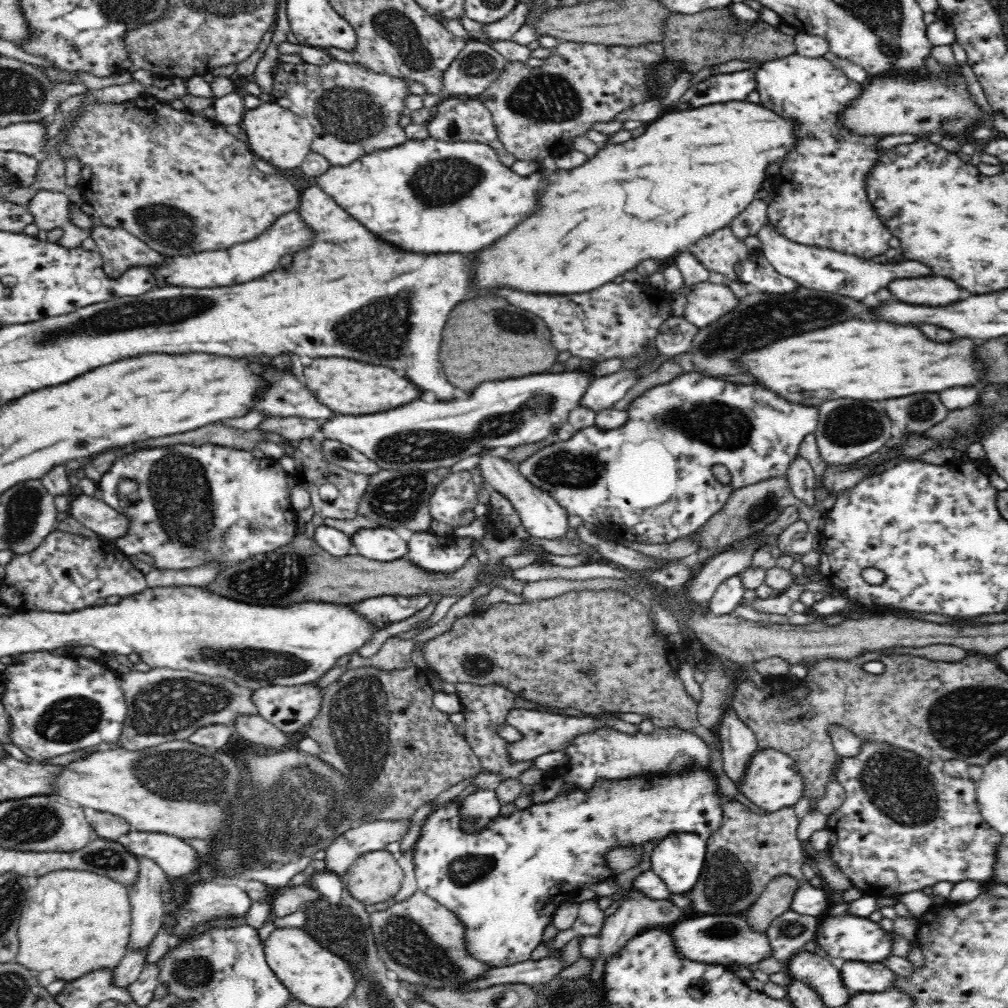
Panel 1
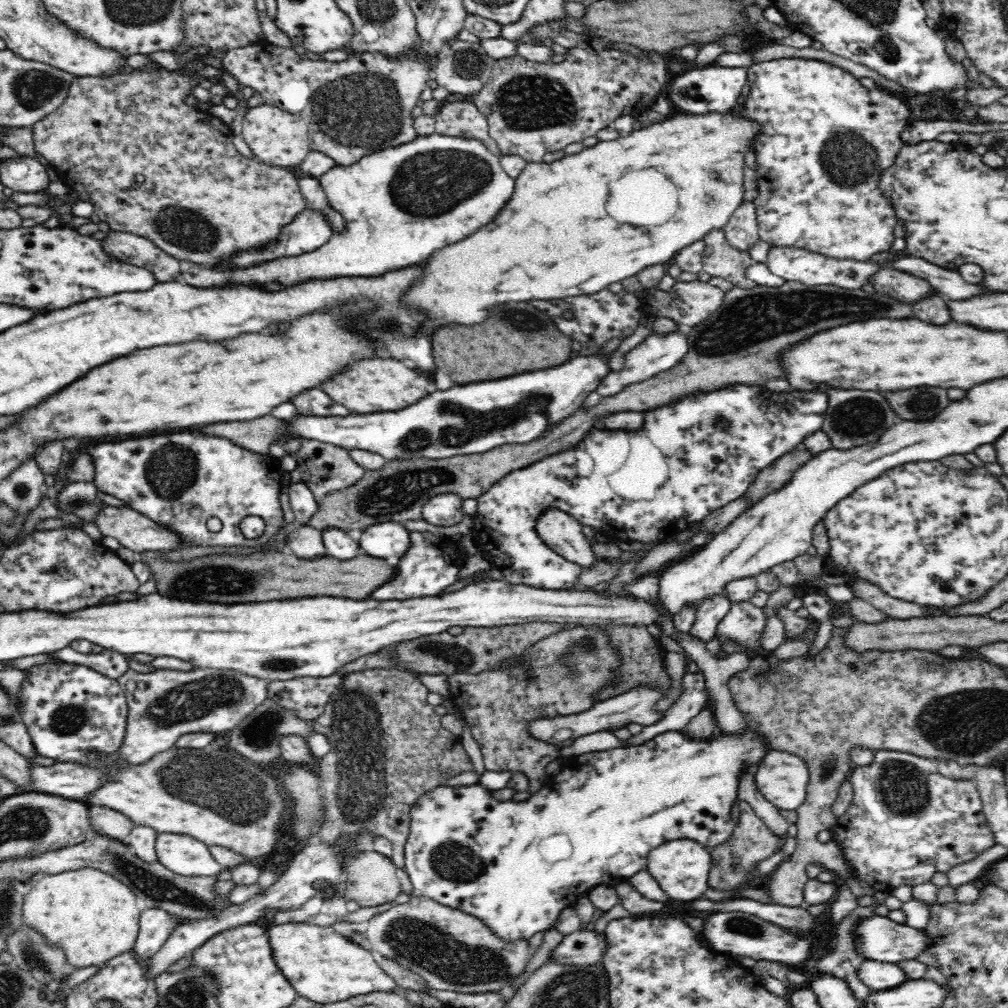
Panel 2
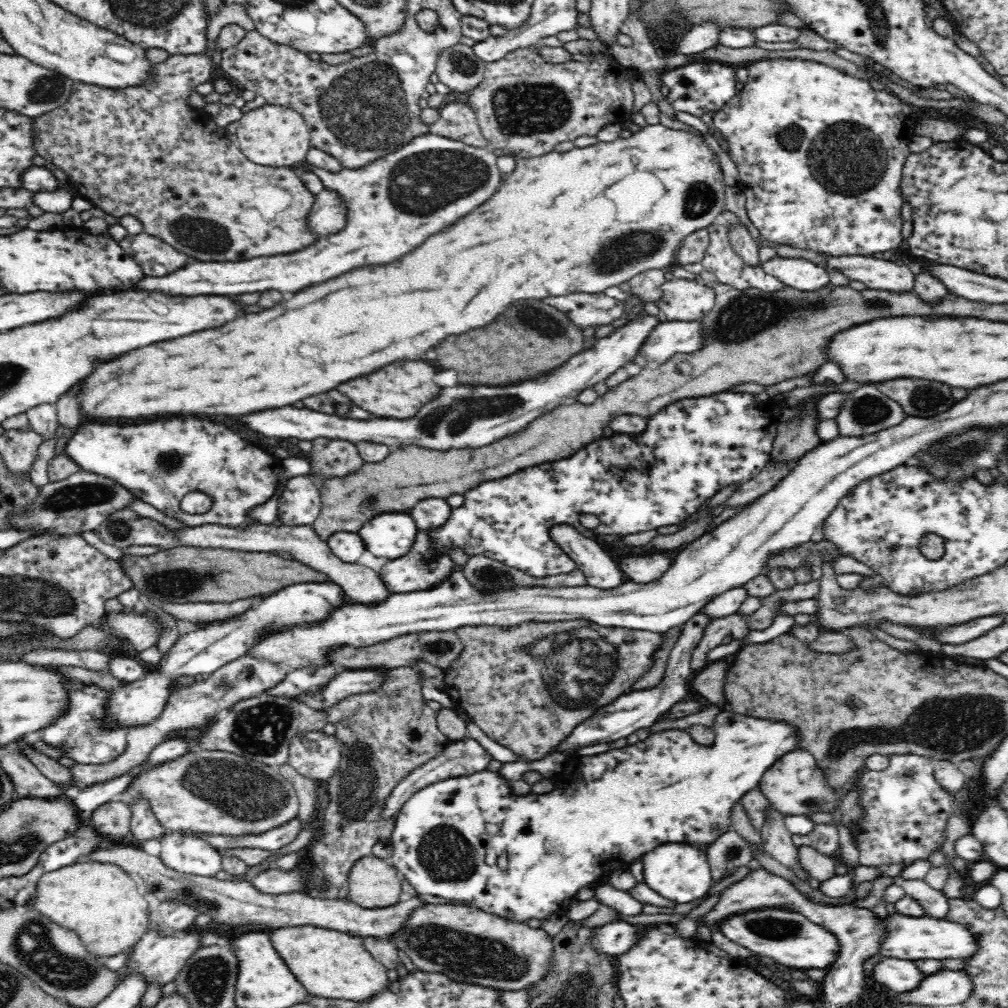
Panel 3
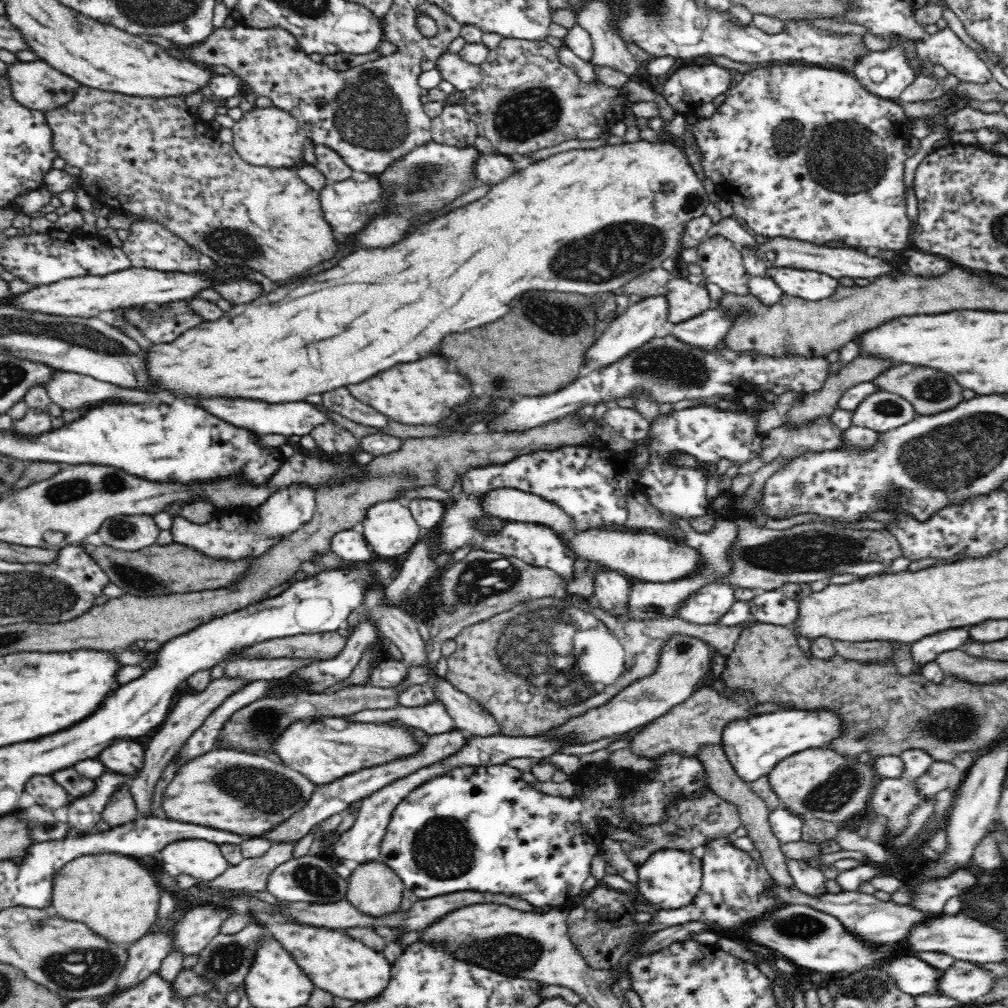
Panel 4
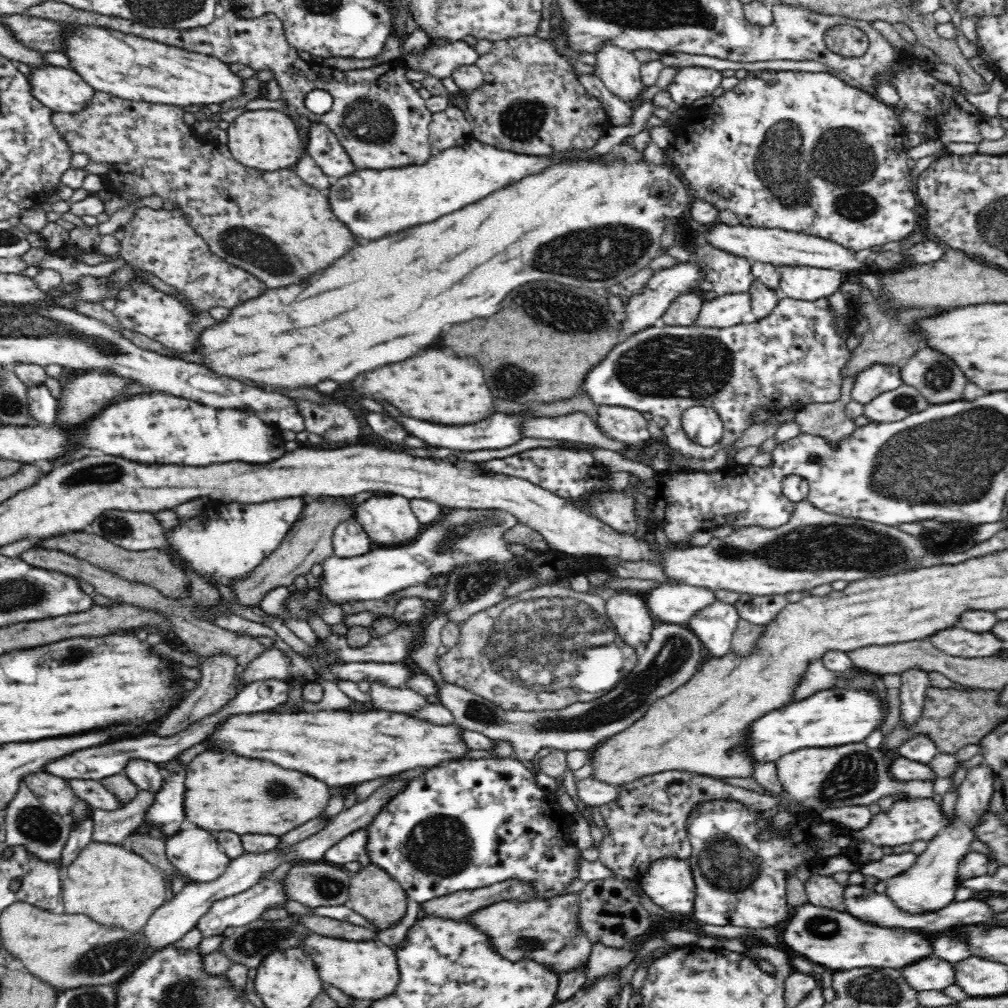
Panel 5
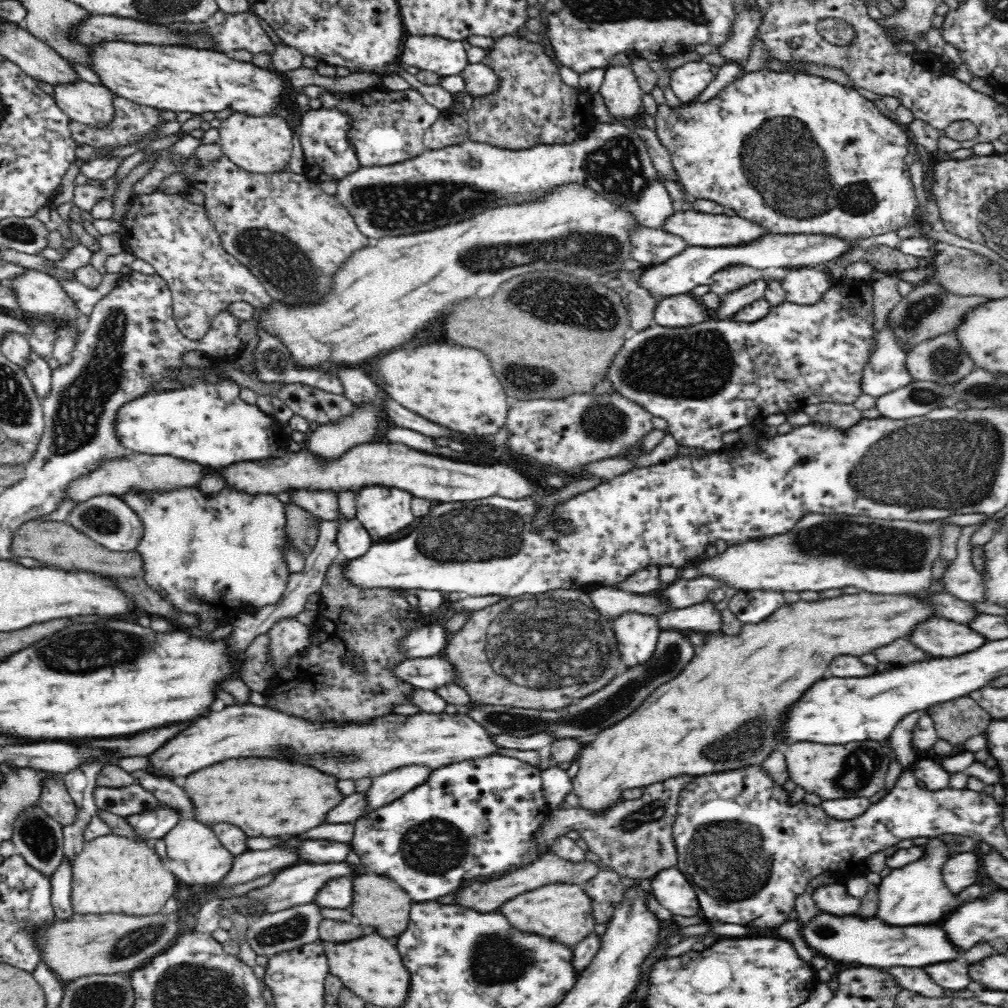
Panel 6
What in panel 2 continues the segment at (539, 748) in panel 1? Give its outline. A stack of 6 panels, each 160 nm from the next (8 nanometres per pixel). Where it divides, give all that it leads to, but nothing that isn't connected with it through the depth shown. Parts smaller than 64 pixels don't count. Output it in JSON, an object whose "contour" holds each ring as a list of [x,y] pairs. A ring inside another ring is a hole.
{"contour":[[[636,687],[614,698],[595,702],[588,710],[578,712],[578,714],[558,715],[554,716],[554,718],[534,718],[532,722],[528,722],[528,733],[536,741],[544,741],[552,744],[560,751],[565,747],[571,746],[571,740],[586,736],[586,734],[602,732],[602,730],[612,732],[616,729],[626,727],[632,724],[632,722],[642,724],[644,727],[658,722],[662,713],[658,714],[658,711],[654,709],[654,705],[660,699],[662,699],[660,691],[654,691],[650,687]]]}

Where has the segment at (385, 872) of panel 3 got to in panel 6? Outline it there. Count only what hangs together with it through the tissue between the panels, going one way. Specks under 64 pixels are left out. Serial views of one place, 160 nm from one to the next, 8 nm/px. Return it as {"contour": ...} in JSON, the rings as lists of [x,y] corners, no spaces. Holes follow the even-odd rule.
{"contour":[[[372,873],[352,877],[352,916],[354,921],[363,926],[363,934],[379,934],[384,938],[399,937],[408,926],[412,901],[408,894],[392,879],[387,876]]]}

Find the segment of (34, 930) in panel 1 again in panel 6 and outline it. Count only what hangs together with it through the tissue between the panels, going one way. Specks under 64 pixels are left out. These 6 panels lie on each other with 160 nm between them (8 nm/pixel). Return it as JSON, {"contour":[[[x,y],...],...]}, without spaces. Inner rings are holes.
{"contour":[[[116,834],[102,835],[84,843],[71,864],[72,910],[79,915],[126,914],[153,915],[165,902],[176,897],[181,883],[146,843]]]}

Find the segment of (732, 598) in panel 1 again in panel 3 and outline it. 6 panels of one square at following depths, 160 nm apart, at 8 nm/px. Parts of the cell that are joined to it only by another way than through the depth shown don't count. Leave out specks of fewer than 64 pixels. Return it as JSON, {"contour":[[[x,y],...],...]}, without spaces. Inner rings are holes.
{"contour":[[[698,611],[690,620],[687,620],[681,627],[680,638],[676,641],[674,648],[670,651],[666,672],[664,672],[664,680],[654,688],[648,690],[639,690],[624,693],[606,706],[597,708],[594,714],[581,722],[570,736],[565,738],[564,742],[558,746],[558,752],[572,751],[579,747],[595,746],[606,742],[613,742],[619,738],[626,738],[638,728],[646,728],[651,726],[670,709],[673,704],[679,700],[686,698],[686,694],[690,693],[686,682],[694,675],[691,667],[691,656],[693,650],[701,643],[706,627],[710,621],[714,619],[705,612]]]}

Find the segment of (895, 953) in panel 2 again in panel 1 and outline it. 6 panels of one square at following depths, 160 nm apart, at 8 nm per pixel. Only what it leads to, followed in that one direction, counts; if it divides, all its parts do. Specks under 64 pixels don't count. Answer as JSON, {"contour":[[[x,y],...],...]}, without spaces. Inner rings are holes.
{"contour":[[[825,914],[819,918],[814,940],[820,953],[834,963],[843,961],[879,962],[892,954],[892,932],[884,931],[869,917],[850,914],[832,916]]]}

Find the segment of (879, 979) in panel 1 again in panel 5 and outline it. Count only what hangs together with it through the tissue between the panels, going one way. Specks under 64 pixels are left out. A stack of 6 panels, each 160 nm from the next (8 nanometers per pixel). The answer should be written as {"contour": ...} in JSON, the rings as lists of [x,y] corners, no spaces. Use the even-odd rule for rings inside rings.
{"contour":[[[926,957],[900,969],[904,981],[918,991],[941,991],[954,984],[952,963],[936,957]]]}

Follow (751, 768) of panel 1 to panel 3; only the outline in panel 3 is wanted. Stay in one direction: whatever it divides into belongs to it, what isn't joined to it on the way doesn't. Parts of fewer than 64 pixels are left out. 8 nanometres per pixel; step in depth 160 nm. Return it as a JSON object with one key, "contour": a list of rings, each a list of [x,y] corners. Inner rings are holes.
{"contour":[[[796,750],[787,752],[767,772],[760,780],[758,790],[761,794],[778,810],[782,815],[807,815],[810,813],[832,813],[838,806],[838,800],[842,796],[842,791],[833,792],[827,788],[825,776],[817,768],[816,760],[808,751]]]}

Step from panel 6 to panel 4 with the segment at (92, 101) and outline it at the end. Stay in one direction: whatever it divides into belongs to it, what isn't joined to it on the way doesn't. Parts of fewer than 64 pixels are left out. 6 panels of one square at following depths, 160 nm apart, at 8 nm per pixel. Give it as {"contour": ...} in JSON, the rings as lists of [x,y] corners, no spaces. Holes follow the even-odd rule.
{"contour":[[[17,61],[14,64],[7,64],[7,72],[4,75],[6,75],[8,83],[10,83],[12,97],[16,99],[16,102],[28,107],[28,109],[38,109],[38,111],[43,113],[70,102],[81,85],[74,78],[52,69],[52,66],[42,61]]]}

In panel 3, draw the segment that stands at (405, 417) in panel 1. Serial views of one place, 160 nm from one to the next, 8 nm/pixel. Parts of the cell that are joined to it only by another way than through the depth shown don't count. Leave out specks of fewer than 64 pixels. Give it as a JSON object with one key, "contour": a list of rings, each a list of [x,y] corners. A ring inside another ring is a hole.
{"contour":[[[654,316],[636,317],[623,328],[618,328],[607,338],[598,339],[589,350],[572,355],[568,362],[556,367],[550,374],[540,374],[534,380],[526,380],[512,386],[460,386],[460,388],[442,388],[440,396],[420,408],[414,418],[396,420],[396,418],[372,418],[372,420],[352,420],[336,418],[308,408],[278,408],[264,410],[240,418],[242,424],[248,424],[254,432],[264,436],[278,438],[298,438],[314,441],[315,438],[344,440],[354,444],[372,442],[386,446],[416,445],[428,450],[449,451],[452,449],[480,448],[488,446],[501,438],[526,430],[531,422],[542,418],[548,412],[554,412],[558,406],[578,402],[578,395],[587,388],[606,380],[618,368],[631,362],[642,347],[650,332],[658,324]]]}

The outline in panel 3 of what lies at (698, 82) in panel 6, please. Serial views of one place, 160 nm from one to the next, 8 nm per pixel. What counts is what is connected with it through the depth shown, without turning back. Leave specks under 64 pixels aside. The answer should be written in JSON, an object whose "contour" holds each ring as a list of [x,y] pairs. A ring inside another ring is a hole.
{"contour":[[[716,61],[691,63],[673,70],[665,70],[661,83],[668,88],[667,100],[674,110],[690,112],[701,117],[706,112],[719,111],[732,97],[736,96],[736,67]]]}

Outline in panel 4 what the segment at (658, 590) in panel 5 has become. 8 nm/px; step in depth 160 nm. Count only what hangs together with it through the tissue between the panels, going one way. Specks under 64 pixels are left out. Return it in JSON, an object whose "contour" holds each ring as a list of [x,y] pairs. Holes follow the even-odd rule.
{"contour":[[[724,583],[706,585],[689,596],[679,608],[679,617],[696,624],[716,624],[737,601],[734,591],[734,587]]]}

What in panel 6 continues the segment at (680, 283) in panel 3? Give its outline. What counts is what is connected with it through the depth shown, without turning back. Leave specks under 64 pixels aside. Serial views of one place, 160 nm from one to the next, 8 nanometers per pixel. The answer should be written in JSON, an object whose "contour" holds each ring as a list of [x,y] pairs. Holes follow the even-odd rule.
{"contour":[[[680,294],[658,302],[653,320],[664,327],[688,327],[704,322],[706,316],[697,297]]]}

